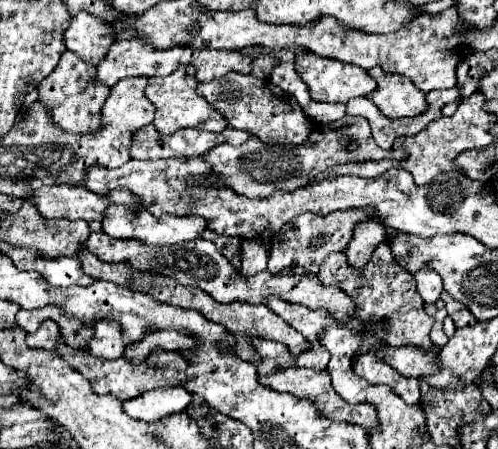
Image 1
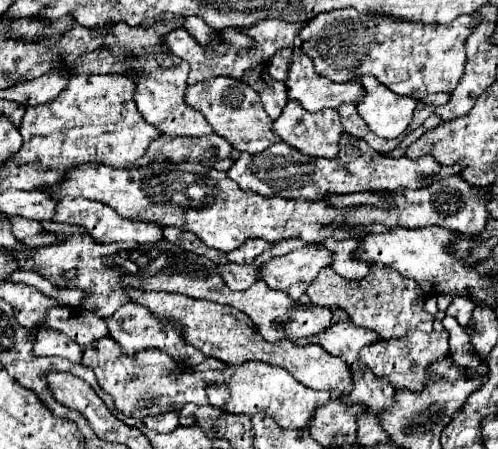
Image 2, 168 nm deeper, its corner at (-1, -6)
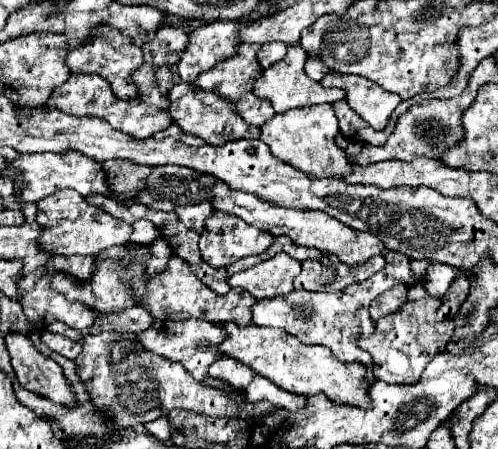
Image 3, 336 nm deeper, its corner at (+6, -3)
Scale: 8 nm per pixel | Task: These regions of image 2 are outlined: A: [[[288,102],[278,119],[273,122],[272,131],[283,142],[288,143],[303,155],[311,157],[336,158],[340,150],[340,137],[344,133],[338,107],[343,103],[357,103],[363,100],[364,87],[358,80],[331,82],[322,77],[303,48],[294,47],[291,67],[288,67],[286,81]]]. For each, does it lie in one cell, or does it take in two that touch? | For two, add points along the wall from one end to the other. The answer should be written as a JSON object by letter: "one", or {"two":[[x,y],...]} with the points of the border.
{"A":{"two":[[288,99],[294,99],[304,109],[311,112],[316,112],[323,108],[337,109]]}}

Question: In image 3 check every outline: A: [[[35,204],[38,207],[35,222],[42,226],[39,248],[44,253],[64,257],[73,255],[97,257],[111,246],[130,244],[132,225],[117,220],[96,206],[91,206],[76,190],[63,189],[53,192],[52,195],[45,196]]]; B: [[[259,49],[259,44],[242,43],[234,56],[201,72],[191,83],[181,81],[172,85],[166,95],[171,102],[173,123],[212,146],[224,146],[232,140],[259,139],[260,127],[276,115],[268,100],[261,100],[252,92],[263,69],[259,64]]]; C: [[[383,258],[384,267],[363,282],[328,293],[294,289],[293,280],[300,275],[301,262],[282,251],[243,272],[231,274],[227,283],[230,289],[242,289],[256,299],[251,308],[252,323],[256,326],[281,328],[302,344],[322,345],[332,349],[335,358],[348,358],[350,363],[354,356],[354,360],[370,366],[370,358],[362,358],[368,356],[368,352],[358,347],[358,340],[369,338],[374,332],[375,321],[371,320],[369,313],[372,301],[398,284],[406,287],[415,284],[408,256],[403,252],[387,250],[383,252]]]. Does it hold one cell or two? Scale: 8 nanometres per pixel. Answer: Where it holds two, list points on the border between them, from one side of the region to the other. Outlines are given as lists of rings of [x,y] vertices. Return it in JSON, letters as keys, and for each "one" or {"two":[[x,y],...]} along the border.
{"A":"one","B":{"two":[[190,83],[197,89],[210,90],[230,100],[235,112],[246,123],[259,127]]},"C":{"two":[[293,289],[285,295],[273,295],[256,299]]}}

